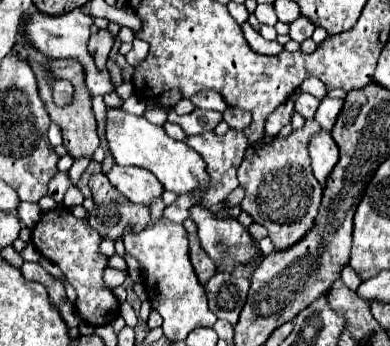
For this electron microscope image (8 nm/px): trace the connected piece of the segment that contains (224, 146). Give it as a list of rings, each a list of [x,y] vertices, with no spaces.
[[[229,130],[223,136],[205,132],[199,136],[189,136],[187,144],[193,146],[193,150],[197,150],[207,162],[213,186],[205,190],[207,198],[201,198],[201,202],[205,202],[205,206],[211,208],[223,202],[239,186],[235,172],[245,156],[247,138],[243,136],[243,132],[237,130]]]

